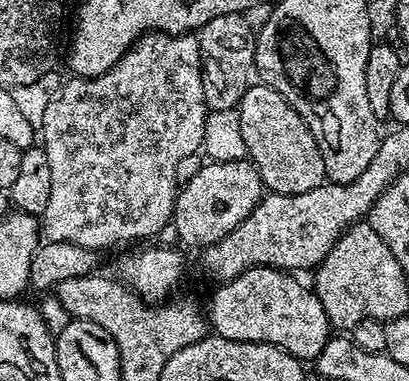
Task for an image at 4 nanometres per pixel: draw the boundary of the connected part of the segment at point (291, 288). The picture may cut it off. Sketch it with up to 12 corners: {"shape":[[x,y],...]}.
{"shape":[[266,265],[219,284],[209,328],[303,363],[330,341],[317,295]]}

